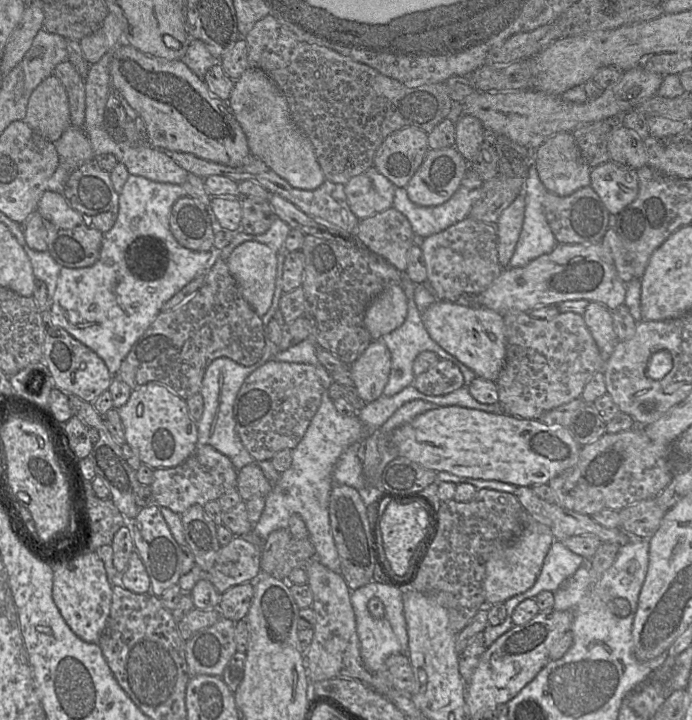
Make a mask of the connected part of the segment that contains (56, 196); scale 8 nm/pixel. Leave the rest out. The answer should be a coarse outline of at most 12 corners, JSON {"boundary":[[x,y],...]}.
{"boundary":[[61,192],[37,204],[48,252],[62,267],[92,266],[103,233]]}

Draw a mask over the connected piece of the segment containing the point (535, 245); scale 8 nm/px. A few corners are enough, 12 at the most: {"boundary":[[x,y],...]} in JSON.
{"boundary":[[532,152],[523,187],[524,221],[510,268],[558,245],[544,213],[547,190]]}

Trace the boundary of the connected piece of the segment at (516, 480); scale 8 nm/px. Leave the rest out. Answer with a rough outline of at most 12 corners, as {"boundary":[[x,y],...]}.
{"boundary":[[439,406],[393,432],[435,472],[548,484],[577,462],[568,427]]}

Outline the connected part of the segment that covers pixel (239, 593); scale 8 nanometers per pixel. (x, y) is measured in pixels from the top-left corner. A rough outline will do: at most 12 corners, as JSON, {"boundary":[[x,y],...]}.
{"boundary":[[253,582],[232,586],[221,595],[221,616],[234,622],[248,613]]}

